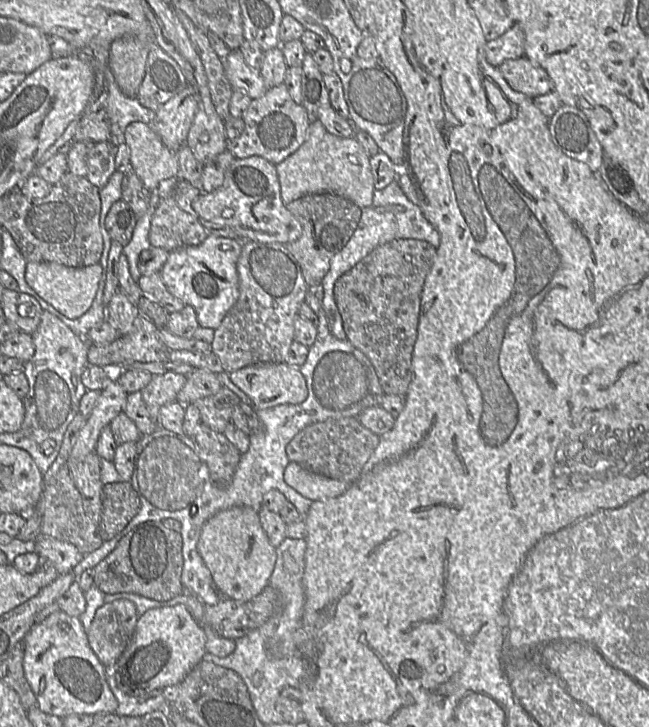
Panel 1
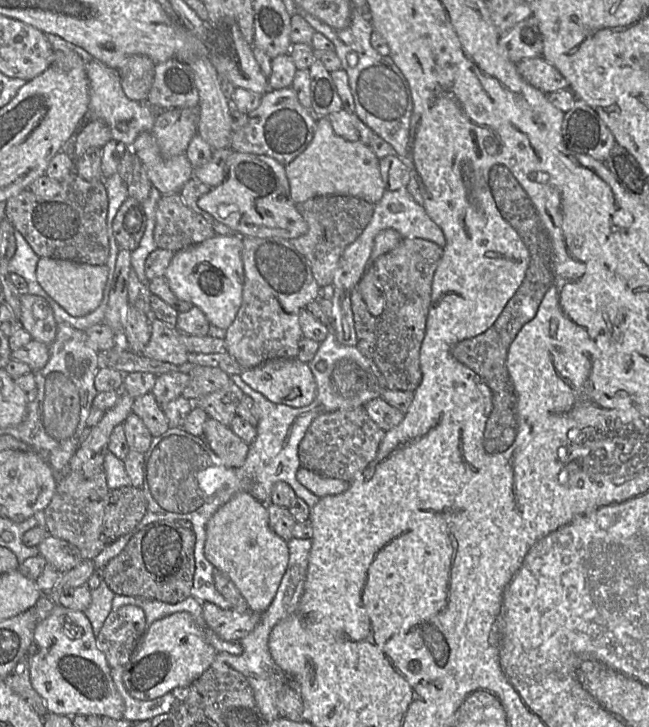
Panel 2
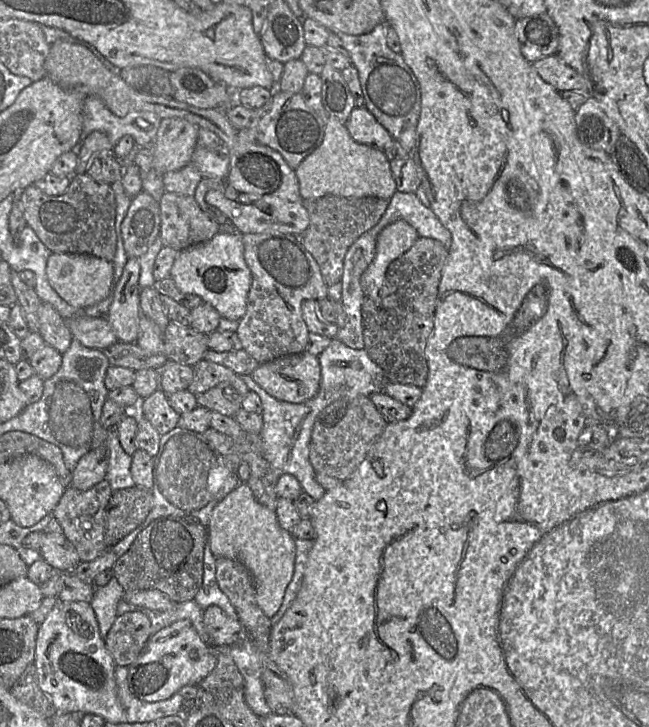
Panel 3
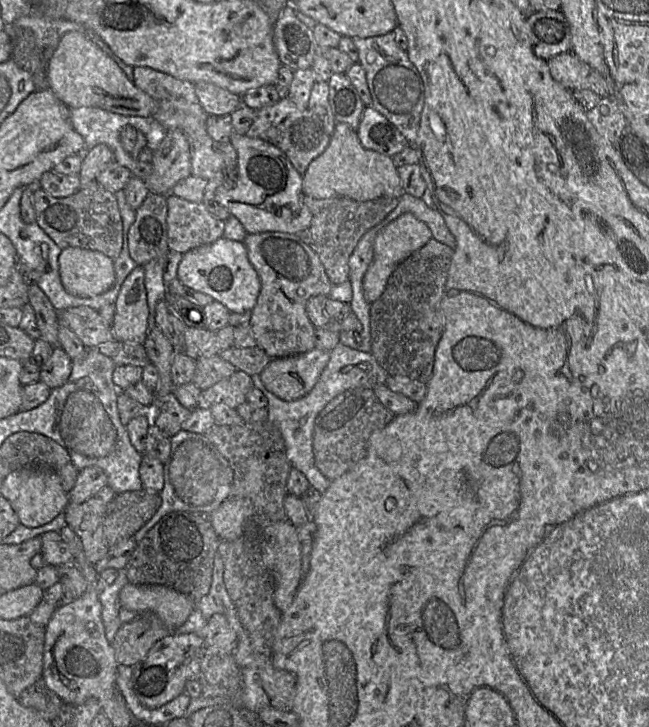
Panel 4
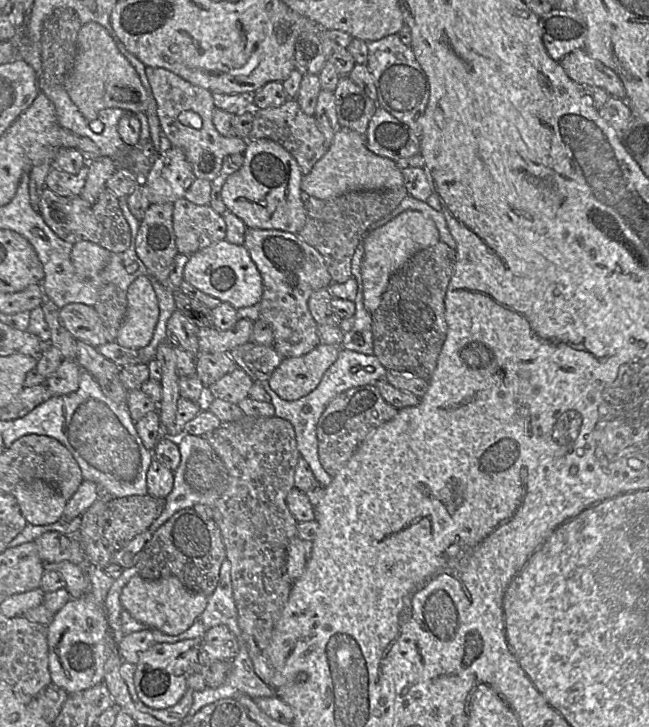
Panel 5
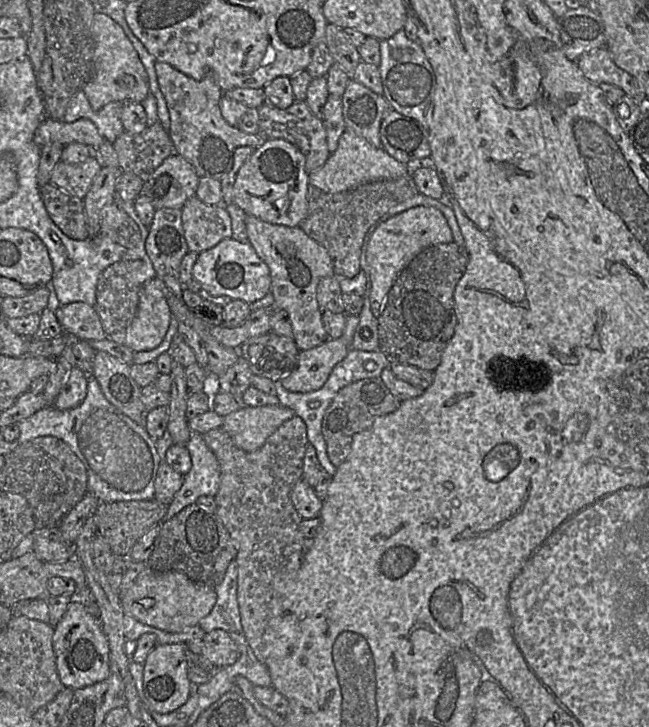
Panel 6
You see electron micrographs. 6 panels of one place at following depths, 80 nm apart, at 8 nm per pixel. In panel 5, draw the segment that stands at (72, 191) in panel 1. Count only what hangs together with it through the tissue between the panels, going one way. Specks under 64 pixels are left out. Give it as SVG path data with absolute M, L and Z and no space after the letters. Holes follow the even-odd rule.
M46 188L41 194L38 211L49 228L70 244L89 241L111 253L120 253L130 247L131 229L120 209L118 198L107 189L95 203L89 203L81 196L63 197Z

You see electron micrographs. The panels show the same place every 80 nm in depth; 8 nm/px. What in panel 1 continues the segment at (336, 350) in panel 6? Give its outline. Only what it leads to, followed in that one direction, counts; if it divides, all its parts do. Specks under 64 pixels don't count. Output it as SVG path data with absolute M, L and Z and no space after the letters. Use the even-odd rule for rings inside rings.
M283 361L255 364L231 372L229 377L249 397L255 409L265 409L280 404L300 404L307 398L306 380L299 367Z

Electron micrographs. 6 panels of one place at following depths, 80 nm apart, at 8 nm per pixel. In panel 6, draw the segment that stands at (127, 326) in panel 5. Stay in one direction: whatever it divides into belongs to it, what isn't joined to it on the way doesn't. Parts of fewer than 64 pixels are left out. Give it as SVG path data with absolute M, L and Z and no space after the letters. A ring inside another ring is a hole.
M155 277L146 281L139 292L137 313L126 332L124 345L133 352L149 351L163 341L172 320L172 312L165 296L163 281Z

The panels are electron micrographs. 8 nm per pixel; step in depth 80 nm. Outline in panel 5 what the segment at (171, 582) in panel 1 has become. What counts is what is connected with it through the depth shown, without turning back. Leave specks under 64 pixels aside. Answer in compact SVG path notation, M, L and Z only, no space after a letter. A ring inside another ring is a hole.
M191 507L177 511L153 532L135 567L143 579L156 580L162 577L175 576L187 589L210 596L218 584L220 568L225 560L226 549L223 538L211 512L199 512Z

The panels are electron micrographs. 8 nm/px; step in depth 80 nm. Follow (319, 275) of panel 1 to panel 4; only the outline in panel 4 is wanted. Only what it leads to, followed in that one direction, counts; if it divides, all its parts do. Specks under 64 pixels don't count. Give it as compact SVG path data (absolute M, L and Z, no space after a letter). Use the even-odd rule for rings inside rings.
M303 194L302 200L312 215L310 226L296 235L319 256L326 274L333 285L341 284L349 277L349 257L360 238L380 223L399 203L397 197L380 197L357 201L347 197L316 199Z

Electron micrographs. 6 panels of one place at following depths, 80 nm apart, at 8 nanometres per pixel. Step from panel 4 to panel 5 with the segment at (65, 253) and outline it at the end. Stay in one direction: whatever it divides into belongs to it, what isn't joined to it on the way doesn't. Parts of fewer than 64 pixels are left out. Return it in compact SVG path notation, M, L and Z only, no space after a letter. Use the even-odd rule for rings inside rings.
M89 241L73 245L71 262L79 276L88 279L96 276L108 264L111 252Z

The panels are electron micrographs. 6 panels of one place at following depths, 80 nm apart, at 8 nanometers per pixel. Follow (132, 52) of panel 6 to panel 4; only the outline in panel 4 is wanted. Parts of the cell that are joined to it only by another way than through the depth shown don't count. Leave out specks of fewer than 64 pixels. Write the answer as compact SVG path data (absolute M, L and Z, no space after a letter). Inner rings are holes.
M82 27L63 34L46 63L50 89L69 108L97 107L127 116L154 116L157 102L130 81L115 61L116 56L92 30Z

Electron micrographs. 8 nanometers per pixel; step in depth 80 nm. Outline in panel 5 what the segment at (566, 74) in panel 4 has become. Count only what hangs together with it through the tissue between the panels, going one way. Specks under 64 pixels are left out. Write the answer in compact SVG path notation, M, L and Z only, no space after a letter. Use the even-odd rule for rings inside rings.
M578 49L565 55L560 61L567 75L583 86L597 86L606 90L610 96L625 99L625 88L620 77L602 62L593 59L584 49Z

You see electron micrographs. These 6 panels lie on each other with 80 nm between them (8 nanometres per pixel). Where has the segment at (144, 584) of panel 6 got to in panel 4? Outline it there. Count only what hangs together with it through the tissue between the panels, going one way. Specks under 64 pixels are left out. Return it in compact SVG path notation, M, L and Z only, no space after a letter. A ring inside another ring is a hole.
M127 583L120 591L122 607L141 613L154 613L168 628L183 625L196 608L196 601L161 584Z

